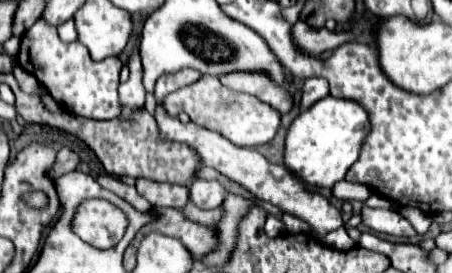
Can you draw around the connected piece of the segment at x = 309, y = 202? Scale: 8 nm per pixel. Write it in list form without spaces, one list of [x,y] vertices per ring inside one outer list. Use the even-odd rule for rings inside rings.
[[[181,68],[179,72],[173,72],[173,74],[163,74],[159,80],[157,80],[157,86],[155,86],[155,98],[157,98],[157,114],[155,114],[155,120],[159,124],[159,130],[161,130],[161,136],[163,138],[169,138],[169,140],[177,140],[177,142],[185,142],[189,146],[193,146],[197,150],[197,154],[201,156],[203,164],[205,166],[213,166],[215,170],[219,170],[221,174],[229,176],[231,180],[235,180],[237,184],[241,184],[243,188],[247,188],[249,192],[257,194],[257,198],[265,200],[265,202],[271,202],[275,204],[277,208],[281,208],[283,212],[289,212],[301,220],[305,220],[311,228],[311,232],[317,236],[317,238],[325,238],[325,234],[337,230],[343,226],[343,220],[341,220],[341,212],[331,206],[331,202],[327,202],[321,194],[317,192],[309,192],[287,168],[279,166],[279,164],[271,164],[267,162],[257,150],[253,148],[241,148],[241,146],[235,146],[231,144],[229,140],[225,140],[223,136],[215,134],[215,132],[209,132],[209,130],[203,130],[203,128],[197,128],[195,124],[181,124],[177,118],[169,118],[169,114],[161,108],[161,100],[181,88],[181,86],[189,86],[193,82],[197,82],[201,78],[201,72],[193,70],[193,68]]]

